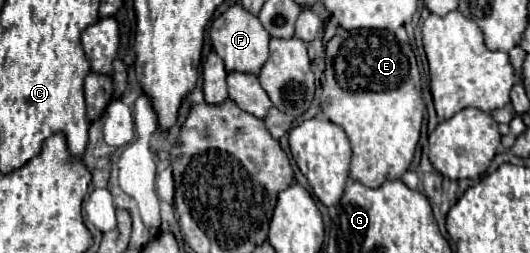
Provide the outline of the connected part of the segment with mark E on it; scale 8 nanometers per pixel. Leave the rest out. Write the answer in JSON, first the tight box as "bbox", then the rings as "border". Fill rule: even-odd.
{"bbox":[321,29,425,187],"border":[[[337,29],[337,35],[327,43],[327,69],[321,85],[321,109],[325,117],[345,129],[353,147],[351,177],[367,187],[381,187],[387,179],[401,179],[413,161],[425,113],[421,75],[409,43],[397,41],[395,35],[385,29]]]}

